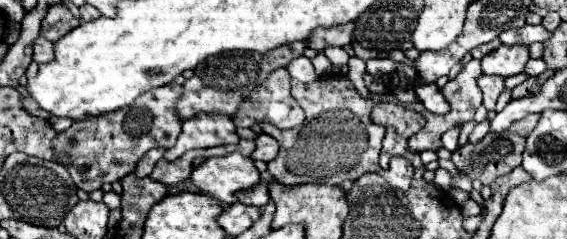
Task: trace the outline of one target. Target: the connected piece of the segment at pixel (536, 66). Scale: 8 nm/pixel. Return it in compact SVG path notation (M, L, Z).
M538 58L538 60L528 60L528 64L524 68L524 74L530 76L530 78L538 78L544 70L546 70L546 62L542 58Z

